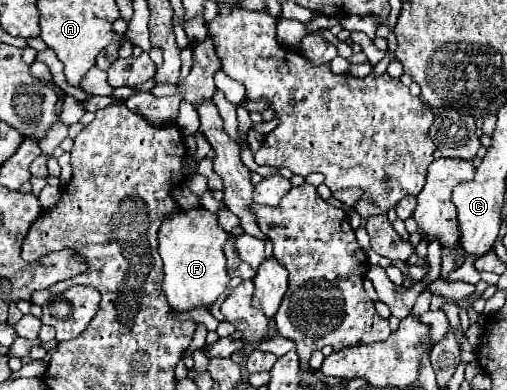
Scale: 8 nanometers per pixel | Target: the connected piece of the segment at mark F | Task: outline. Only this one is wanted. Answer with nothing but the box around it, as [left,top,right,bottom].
[158,208,230,312]

